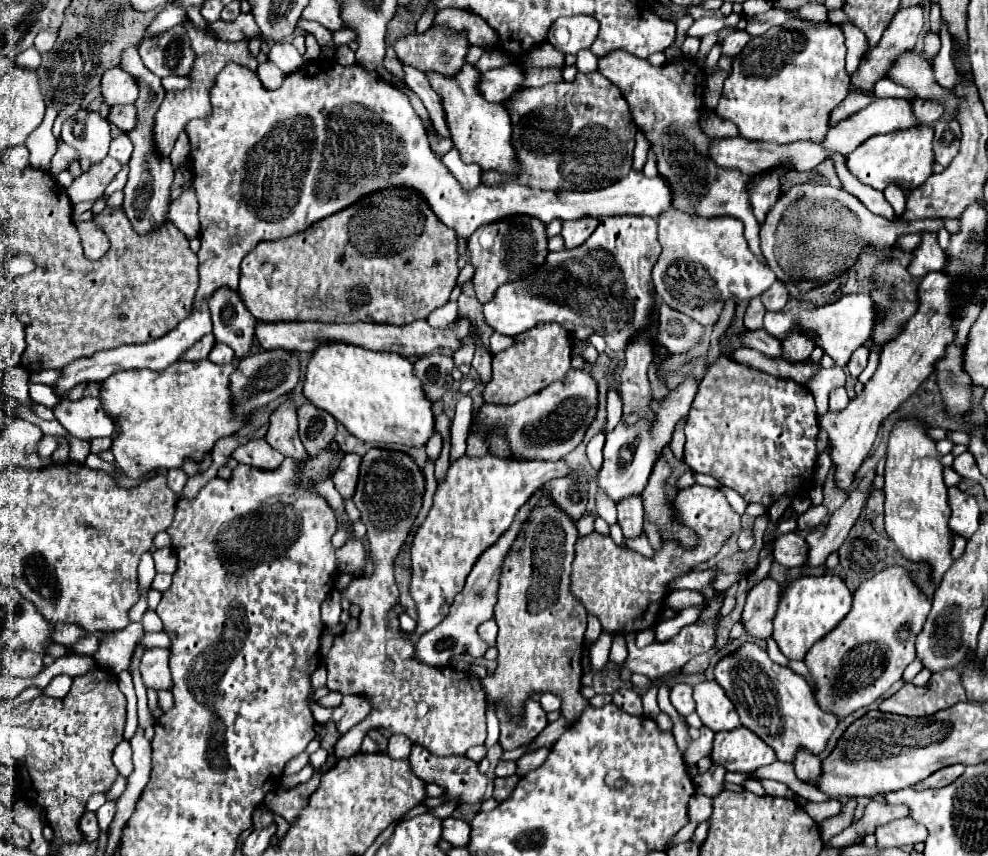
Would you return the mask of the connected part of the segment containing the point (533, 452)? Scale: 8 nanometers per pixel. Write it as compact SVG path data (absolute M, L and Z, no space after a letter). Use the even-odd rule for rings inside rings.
M571 368L561 382L553 382L541 392L513 404L513 406L493 406L485 404L477 412L477 422L485 426L501 424L505 428L507 440L513 454L529 460L559 460L575 450L589 424L597 414L597 382L585 370Z

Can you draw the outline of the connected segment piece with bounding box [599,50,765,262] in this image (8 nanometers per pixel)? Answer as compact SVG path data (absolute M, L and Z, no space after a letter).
M613 50L607 56L599 58L599 72L613 82L623 98L629 102L629 112L633 114L633 122L637 130L641 130L649 142L649 148L657 156L657 170L669 182L673 190L673 208L681 208L687 214L695 214L701 218L717 218L717 216L733 216L739 218L745 226L745 238L749 240L751 252L765 262L761 248L759 248L759 222L753 218L753 210L749 210L749 194L745 194L745 186L749 184L749 176L741 174L739 170L725 170L719 168L713 158L709 158L709 142L711 138L701 132L699 128L699 110L703 108L703 92L705 92L705 70L699 68L697 62L691 58L681 58L677 62L665 62L663 66L655 68L647 60L641 60L625 50Z

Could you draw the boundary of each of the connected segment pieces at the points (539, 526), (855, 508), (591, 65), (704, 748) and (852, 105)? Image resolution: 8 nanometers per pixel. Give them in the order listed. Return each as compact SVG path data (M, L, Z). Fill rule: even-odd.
M553 502L533 510L533 518L521 526L513 550L501 566L495 622L499 626L497 650L499 666L493 676L483 678L487 698L503 700L517 718L525 700L533 692L551 692L562 699L561 712L569 722L579 720L589 700L581 694L583 640L587 628L587 610L569 590L571 562L579 532L573 518L565 518Z
M851 492L845 504L835 510L829 516L829 522L825 530L811 530L807 536L809 544L809 560L807 566L823 566L825 558L841 546L841 542L847 538L851 526L861 514L861 508L865 506L867 492Z
M581 50L577 54L577 70L579 72L595 72L597 70L597 56L591 50Z
M701 728L699 740L693 740L683 754L685 764L691 766L691 764L697 764L697 760L701 760L703 756L709 756L711 754L711 744L713 744L713 732L709 728Z
M849 92L849 96L831 112L829 124L835 126L835 124L837 124L839 120L843 120L845 116L851 116L851 114L855 114L857 110L865 108L871 100L873 100L873 96L867 96L867 94L861 94L861 92Z

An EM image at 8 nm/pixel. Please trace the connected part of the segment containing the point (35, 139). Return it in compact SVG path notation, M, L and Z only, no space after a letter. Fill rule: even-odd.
M49 106L45 110L45 118L43 122L37 126L37 130L27 138L25 146L29 148L29 162L33 168L37 170L49 170L49 162L51 162L51 156L55 154L55 148L57 148L57 140L51 132L51 126L57 118L57 110L53 106Z

